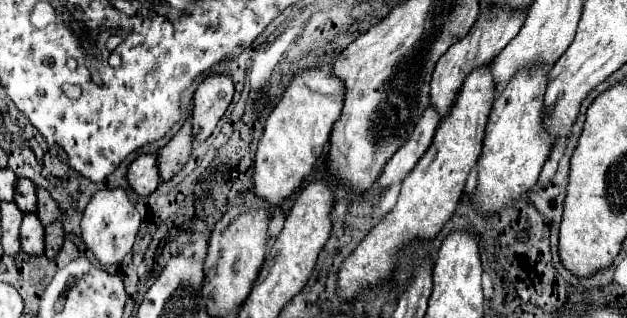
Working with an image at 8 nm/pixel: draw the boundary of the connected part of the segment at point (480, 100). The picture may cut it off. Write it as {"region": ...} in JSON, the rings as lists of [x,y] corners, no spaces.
{"region":[[[492,63],[476,67],[474,73],[464,79],[464,85],[456,93],[456,101],[450,107],[450,113],[442,117],[436,129],[432,145],[402,181],[402,191],[396,207],[366,235],[366,239],[356,247],[356,251],[342,263],[338,273],[338,293],[342,299],[350,301],[360,289],[386,281],[394,271],[398,251],[410,239],[432,239],[450,219],[456,209],[456,203],[462,197],[466,177],[476,165],[478,155],[482,153],[484,131],[496,93],[498,89],[492,77]]]}

